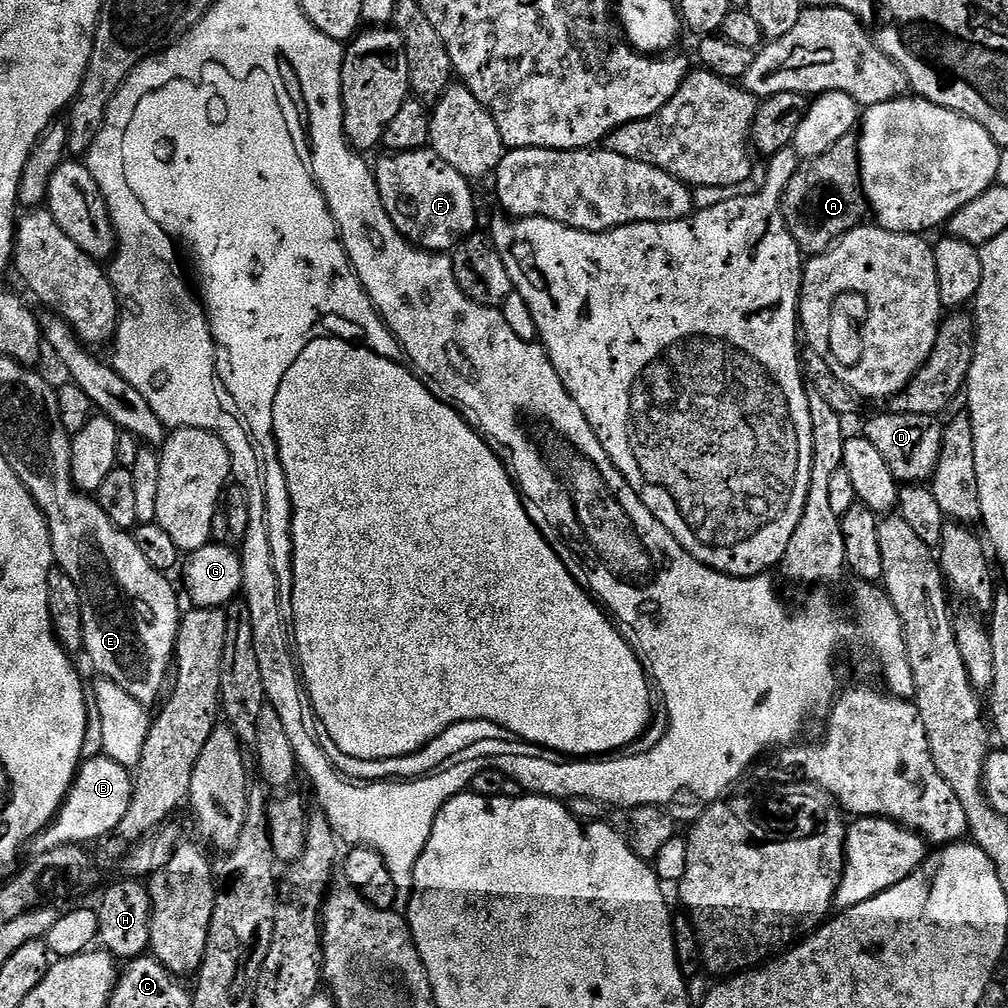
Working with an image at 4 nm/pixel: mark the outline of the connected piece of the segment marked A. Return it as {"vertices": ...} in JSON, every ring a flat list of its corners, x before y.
{"vertices":[[855,131,838,138,826,154,812,156,798,166,784,188,780,209,794,242,808,258,827,252,840,237,865,223,869,206,860,177,860,142]]}

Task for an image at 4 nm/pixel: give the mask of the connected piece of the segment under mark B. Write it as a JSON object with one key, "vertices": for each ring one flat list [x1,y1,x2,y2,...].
{"vertices":[[104,754,84,760,77,769,72,788,64,799,55,819,29,843,32,856,41,856,68,844,90,844,90,841,115,833,126,816,133,794,131,771]]}

